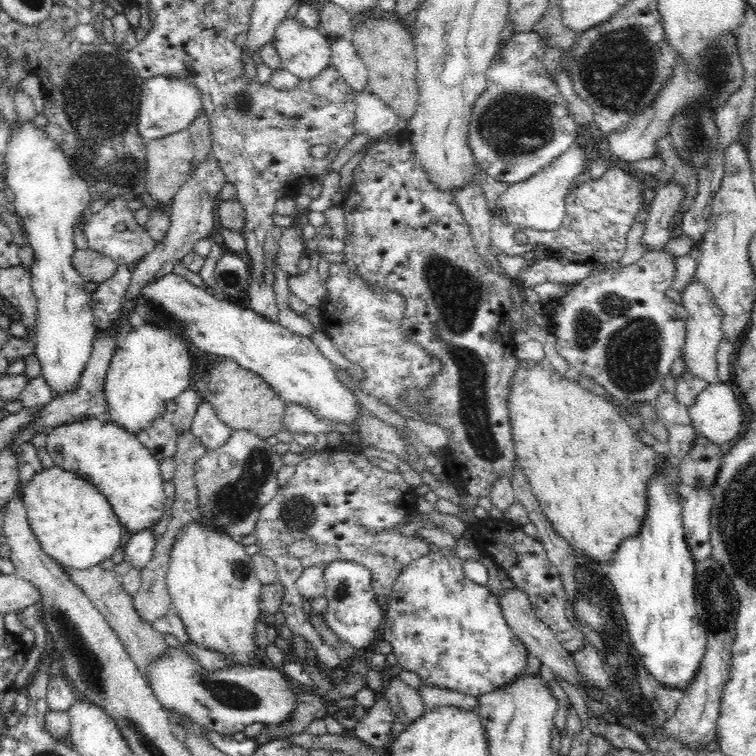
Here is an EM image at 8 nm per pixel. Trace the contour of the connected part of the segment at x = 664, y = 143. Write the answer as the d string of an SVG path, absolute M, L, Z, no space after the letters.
M668 134L656 141L655 152L655 156L664 161L664 168L653 175L654 180L658 182L656 188L670 182L670 180L681 184L685 192L685 200L680 203L678 211L685 213L690 204L694 202L694 196L697 194L698 172L690 165L690 161L682 161L678 157L671 146L671 136Z

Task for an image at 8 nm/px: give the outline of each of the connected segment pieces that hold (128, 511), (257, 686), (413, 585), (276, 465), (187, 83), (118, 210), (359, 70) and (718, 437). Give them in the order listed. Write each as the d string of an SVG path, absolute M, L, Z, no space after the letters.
M92 416L80 422L56 426L47 434L45 447L56 466L75 472L96 485L96 490L108 499L124 532L134 535L143 529L152 529L164 517L167 504L164 478L160 475L155 455L136 435L130 434L106 416Z
M182 645L176 649L169 647L169 652L166 655L161 655L160 659L148 666L148 680L146 682L166 710L186 715L206 730L226 736L235 736L254 722L262 722L264 725L284 724L292 716L298 698L294 695L296 682L282 671L266 668L260 661L250 664L250 666L230 665L220 670L204 670L201 664L195 662L188 655L188 651Z
M438 549L408 564L388 596L380 639L392 645L392 653L400 666L416 672L423 684L447 688L478 699L516 680L527 667L529 653L505 621L497 596L487 586L472 582L464 573L463 565L458 556L444 556Z
M234 430L230 438L216 448L208 451L198 462L194 464L194 478L197 484L197 517L204 525L216 527L224 531L226 535L240 542L249 534L254 534L263 507L272 501L281 488L278 485L278 470L283 465L280 455L276 453L274 446L268 444L263 438L252 434L251 430Z
M156 76L144 82L141 92L137 127L144 146L151 140L187 129L200 114L200 110L203 110L202 93L192 85L190 79Z
M108 196L104 207L99 212L92 214L83 223L82 228L88 242L88 249L109 256L119 265L137 263L156 244L154 239L146 232L146 229L136 222L135 212L128 209L127 202L126 196Z
M348 36L335 38L331 43L331 65L356 94L367 91L368 70Z
M728 383L709 384L689 407L695 432L718 445L740 434L742 416L742 402Z

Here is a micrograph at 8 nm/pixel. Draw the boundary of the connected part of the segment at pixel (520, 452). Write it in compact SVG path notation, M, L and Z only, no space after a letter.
M545 358L538 361L520 359L508 387L510 387L508 390L508 414L517 457L516 464L528 479L536 501L542 508L542 513L546 515L546 519L552 525L552 529L560 536L560 539L564 539L568 543L570 549L591 558L592 562L610 564L610 560L619 550L620 544L625 539L632 539L640 534L641 526L643 526L648 513L648 482L656 474L656 468L660 463L656 452L651 446L638 440L636 430L626 423L624 416L620 415L612 401L610 402L605 397L580 387L575 380L575 375L571 373L569 377L568 374L566 376L560 375Z

